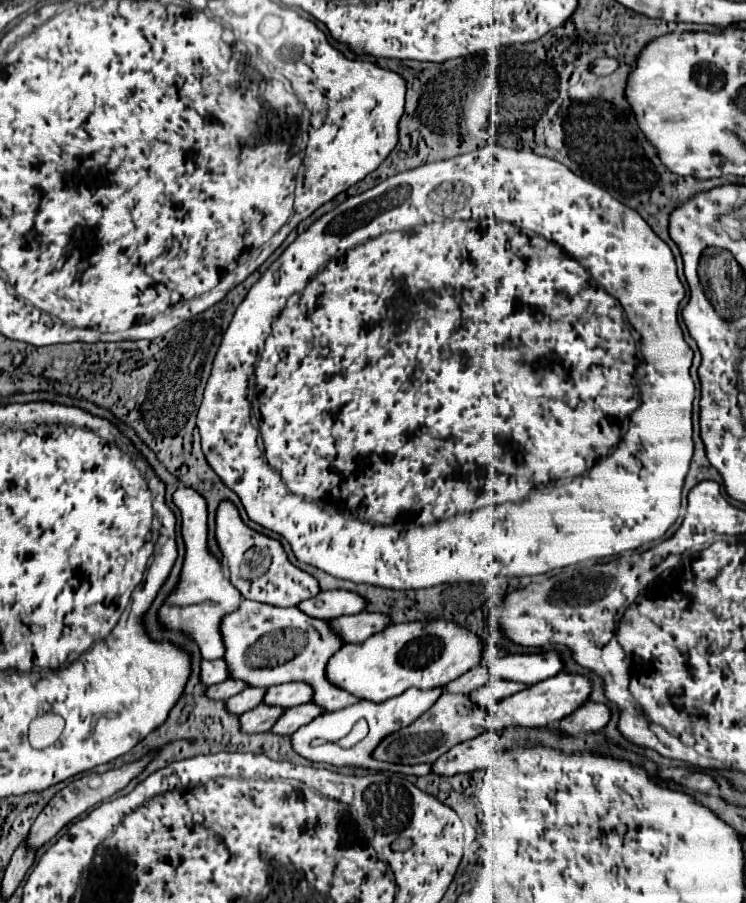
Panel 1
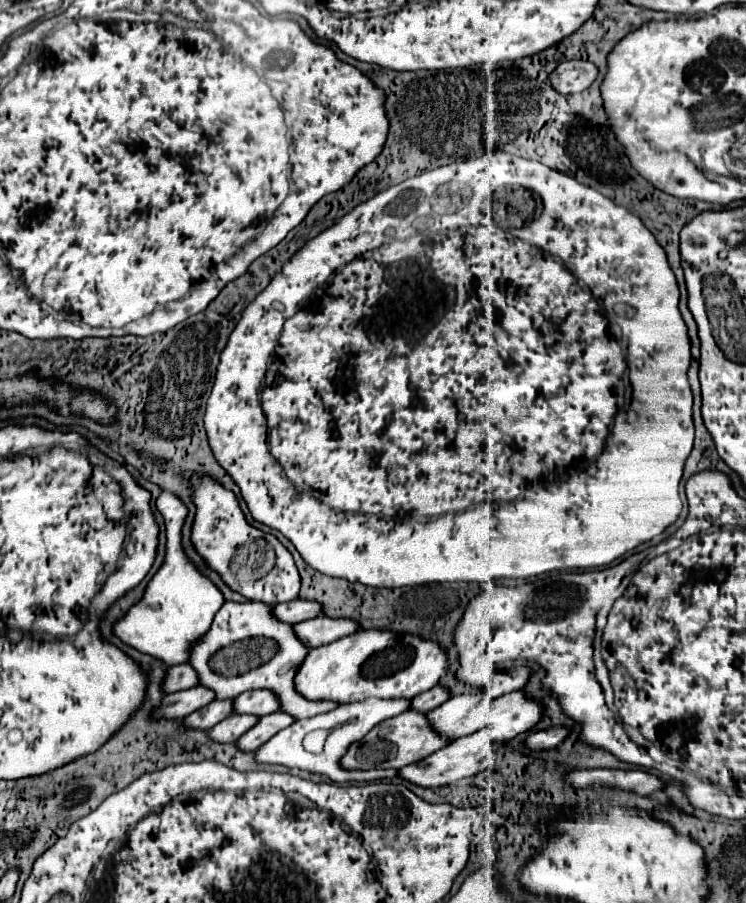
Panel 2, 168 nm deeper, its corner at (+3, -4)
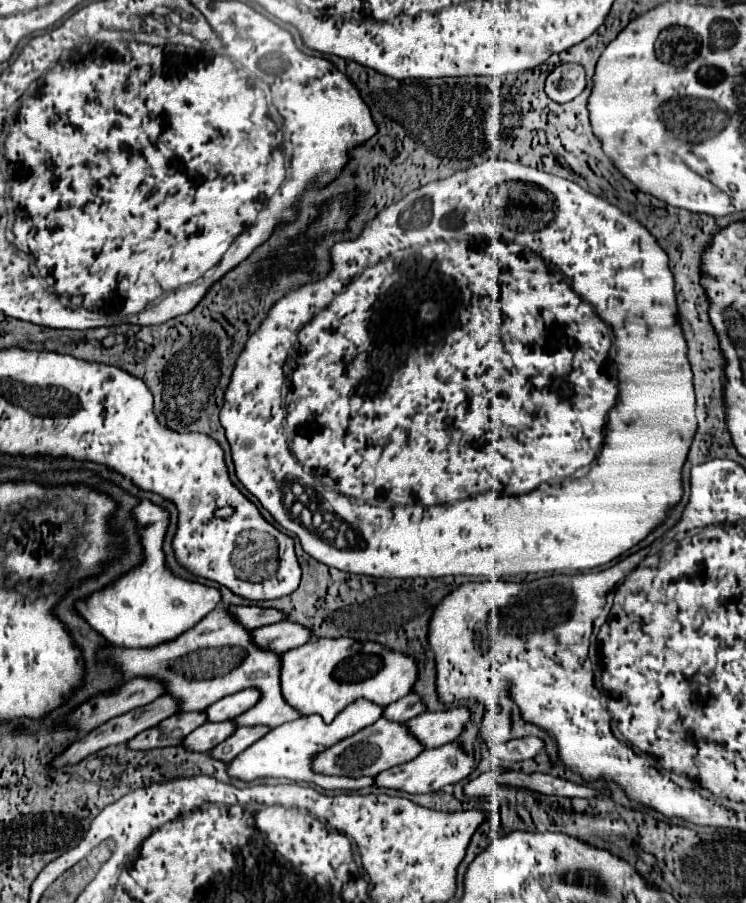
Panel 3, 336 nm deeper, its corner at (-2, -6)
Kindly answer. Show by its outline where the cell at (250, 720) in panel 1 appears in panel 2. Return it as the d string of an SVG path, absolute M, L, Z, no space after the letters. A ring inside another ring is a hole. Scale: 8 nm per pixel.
M233 714L233 718L225 718L217 726L213 726L209 730L209 736L217 742L237 742L237 738L241 738L241 734L245 734L245 730L251 730L257 722L259 718Z

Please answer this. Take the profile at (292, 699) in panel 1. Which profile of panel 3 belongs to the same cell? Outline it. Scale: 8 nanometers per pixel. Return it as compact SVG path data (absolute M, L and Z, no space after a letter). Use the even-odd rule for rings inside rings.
M246 688L242 692L224 696L222 700L210 704L210 708L204 710L206 720L208 722L224 722L224 720L232 720L234 716L246 712L248 708L252 708L258 702L260 694L254 688Z

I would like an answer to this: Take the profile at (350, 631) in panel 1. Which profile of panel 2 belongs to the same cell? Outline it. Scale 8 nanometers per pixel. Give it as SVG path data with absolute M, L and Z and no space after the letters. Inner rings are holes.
M313 618L307 622L299 622L293 626L299 640L307 646L325 646L327 642L335 642L337 638L355 634L359 626L345 618Z

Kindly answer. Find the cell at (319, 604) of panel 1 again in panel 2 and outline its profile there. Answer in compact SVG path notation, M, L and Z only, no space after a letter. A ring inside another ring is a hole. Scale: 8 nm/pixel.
M293 600L293 602L283 602L279 606L273 606L273 612L279 620L283 622L305 622L311 618L323 616L321 604L317 602L305 602L305 600Z

